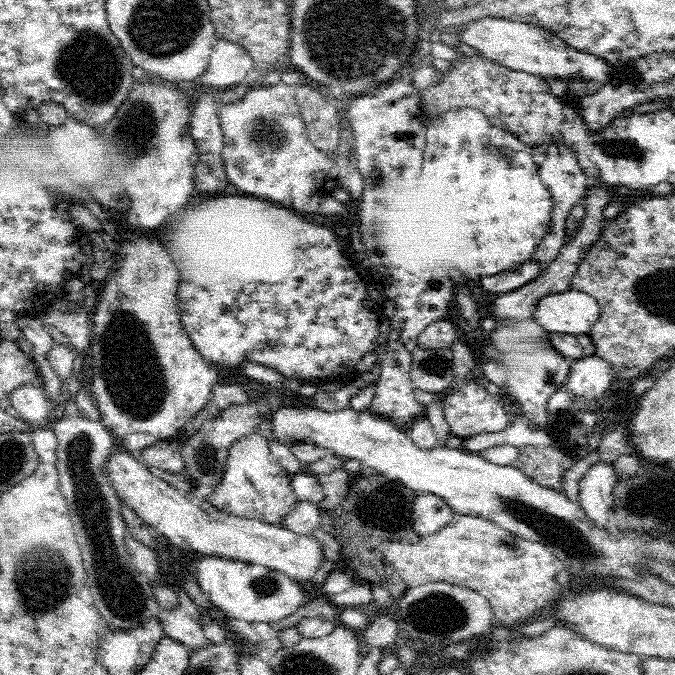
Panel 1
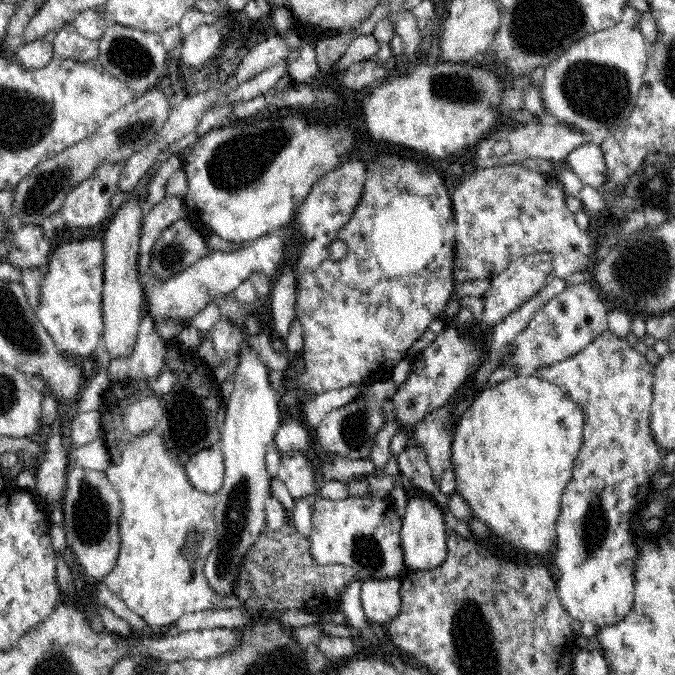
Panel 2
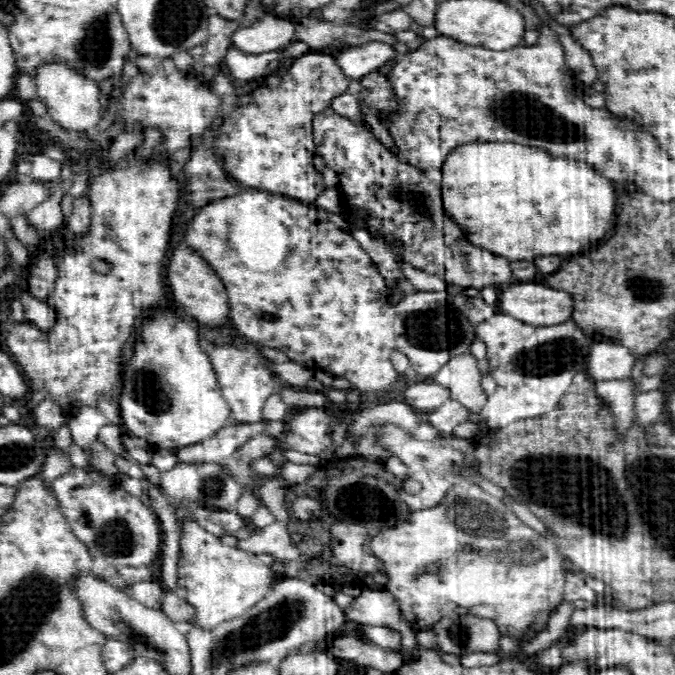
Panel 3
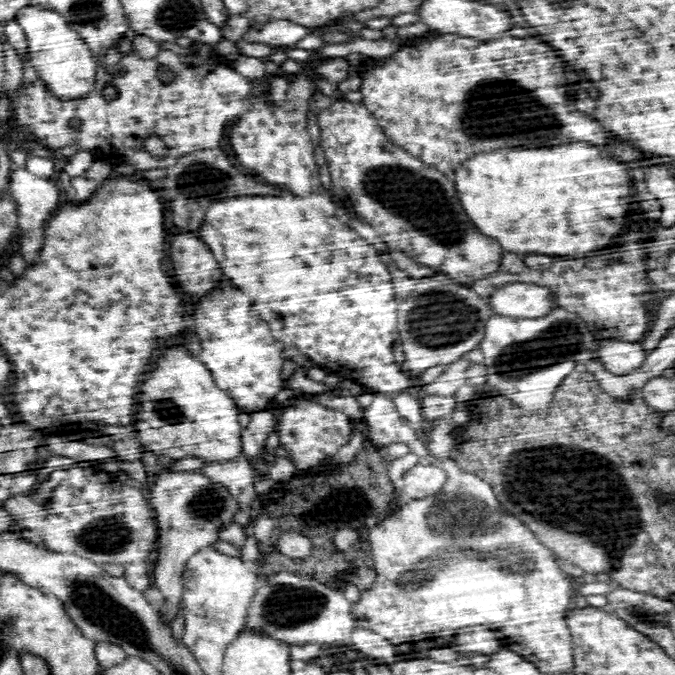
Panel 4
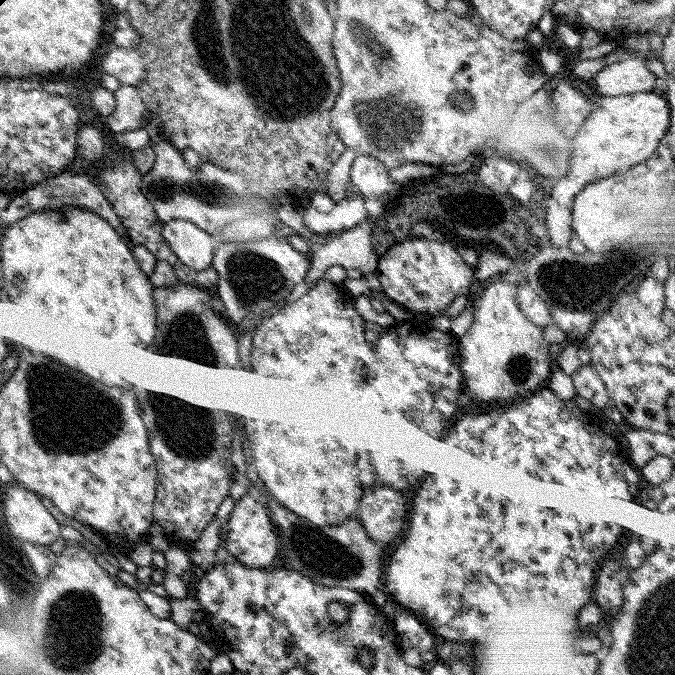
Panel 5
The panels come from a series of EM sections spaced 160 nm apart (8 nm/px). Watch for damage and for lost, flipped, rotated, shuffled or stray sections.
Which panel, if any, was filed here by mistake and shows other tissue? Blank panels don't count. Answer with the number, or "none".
none

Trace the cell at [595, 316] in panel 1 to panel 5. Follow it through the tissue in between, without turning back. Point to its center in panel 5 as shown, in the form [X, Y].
[193, 245]

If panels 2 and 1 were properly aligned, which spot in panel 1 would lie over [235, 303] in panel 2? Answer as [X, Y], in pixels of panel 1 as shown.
[276, 427]

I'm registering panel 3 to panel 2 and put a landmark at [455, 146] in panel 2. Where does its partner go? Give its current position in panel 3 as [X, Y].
[185, 172]

